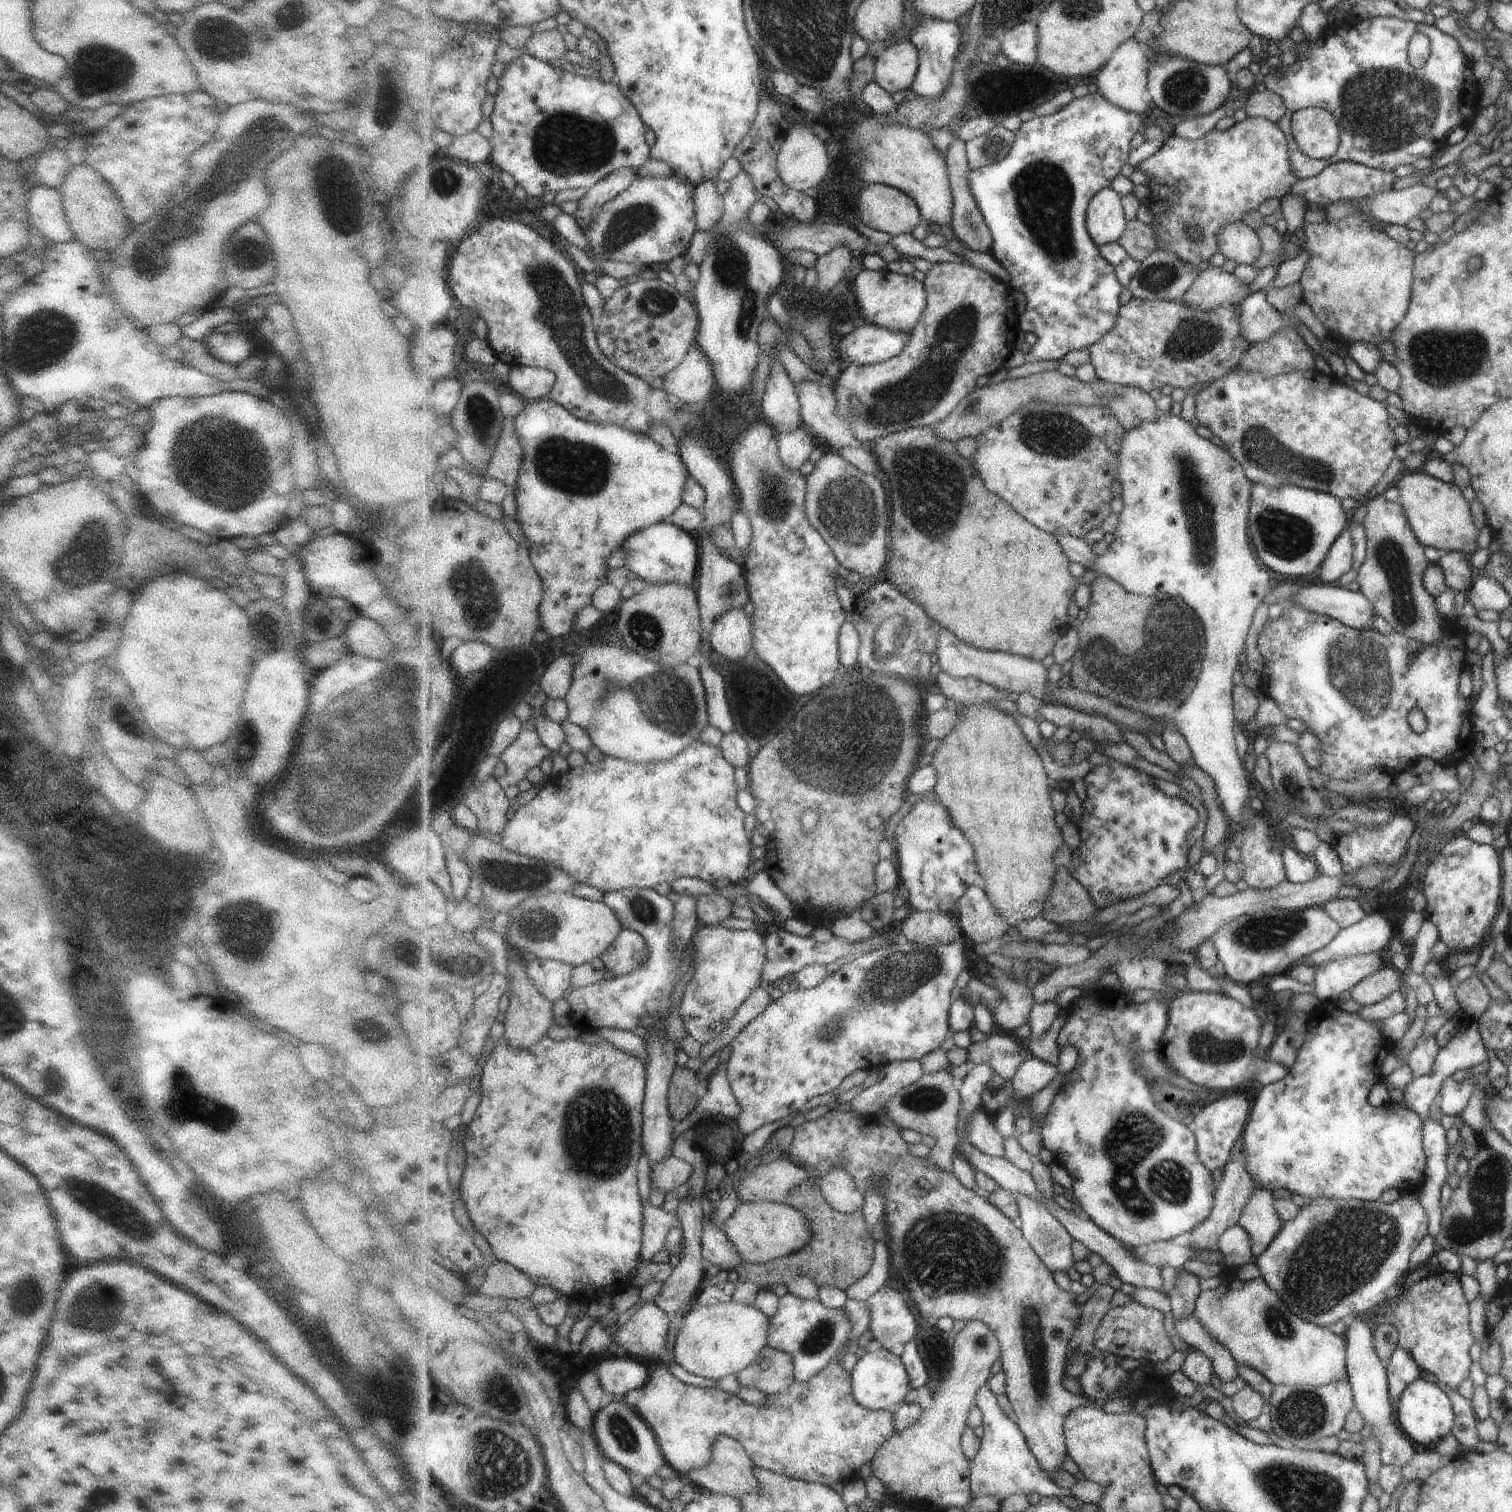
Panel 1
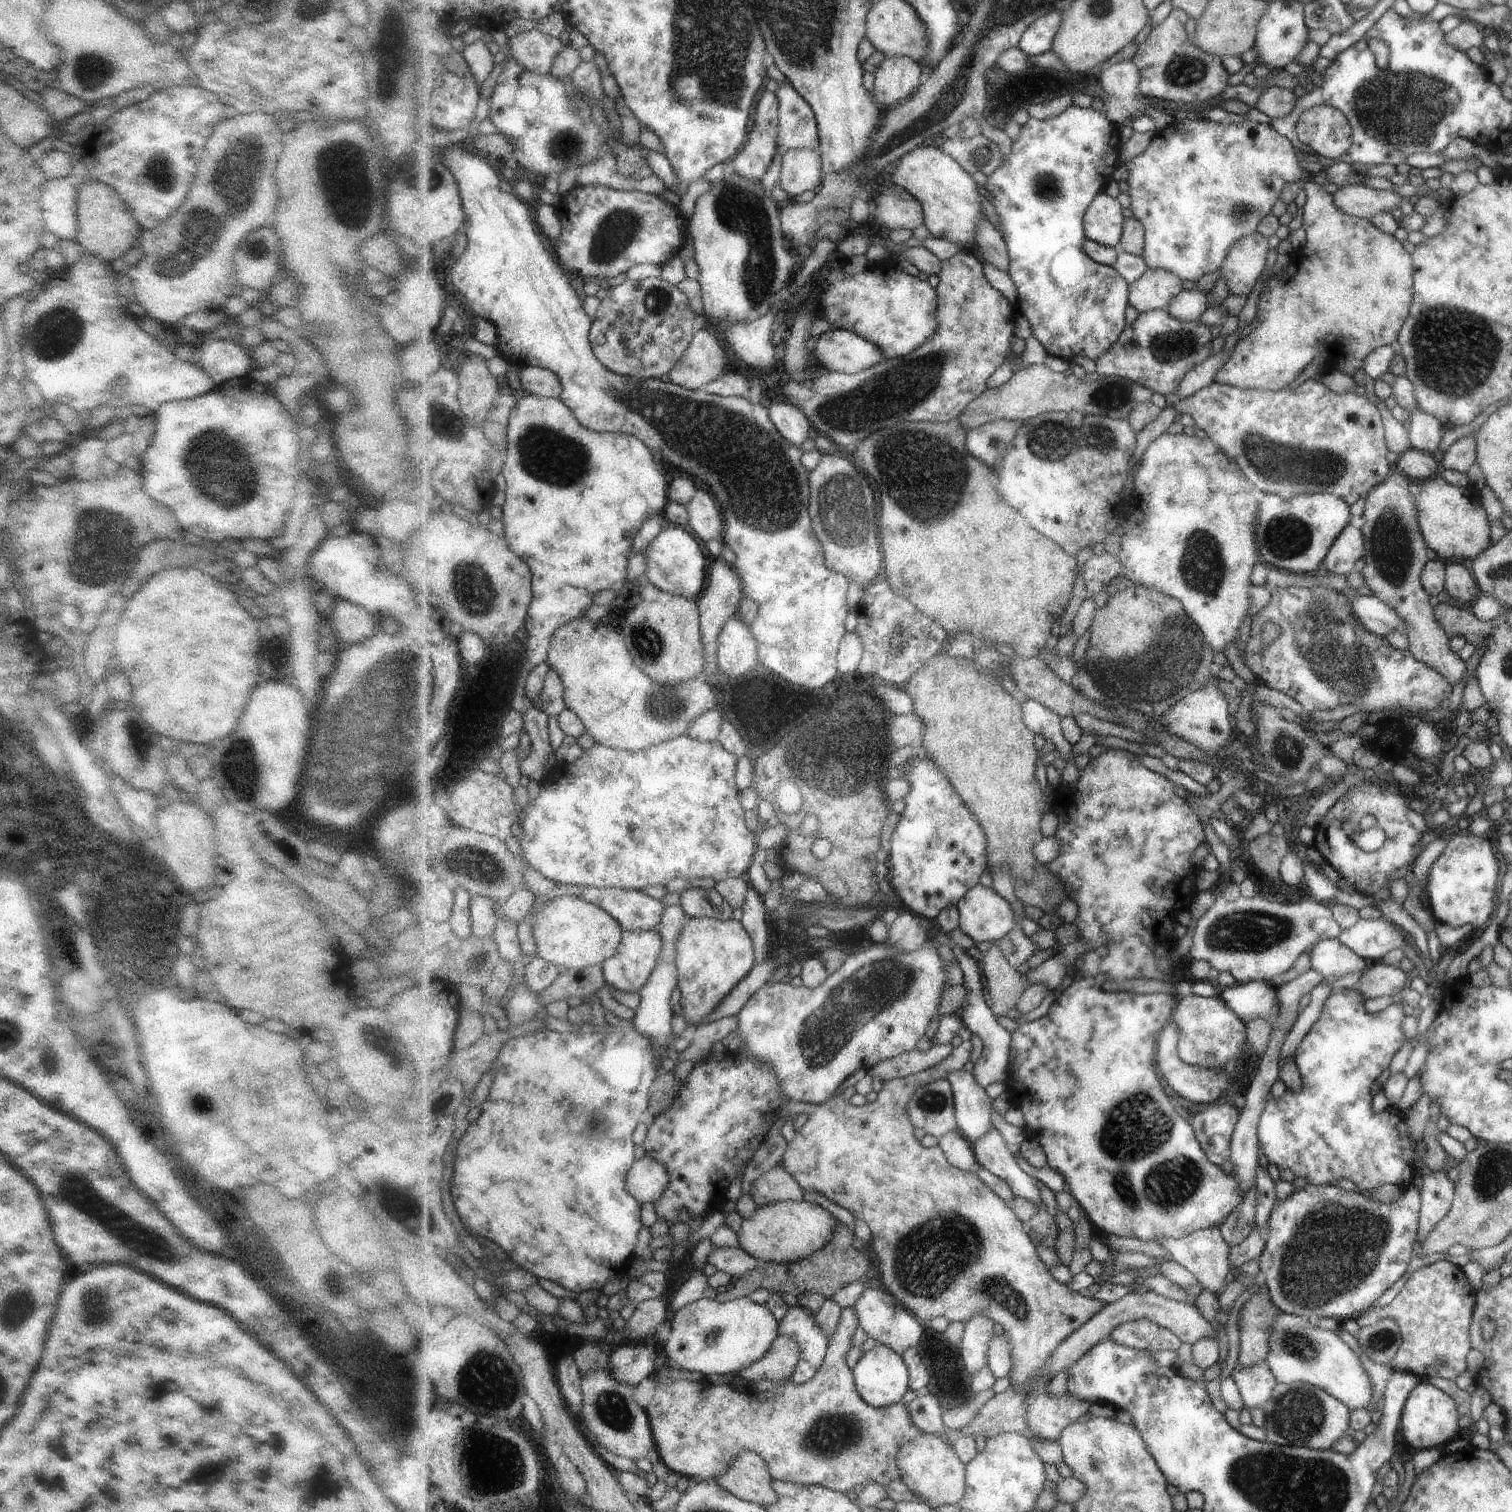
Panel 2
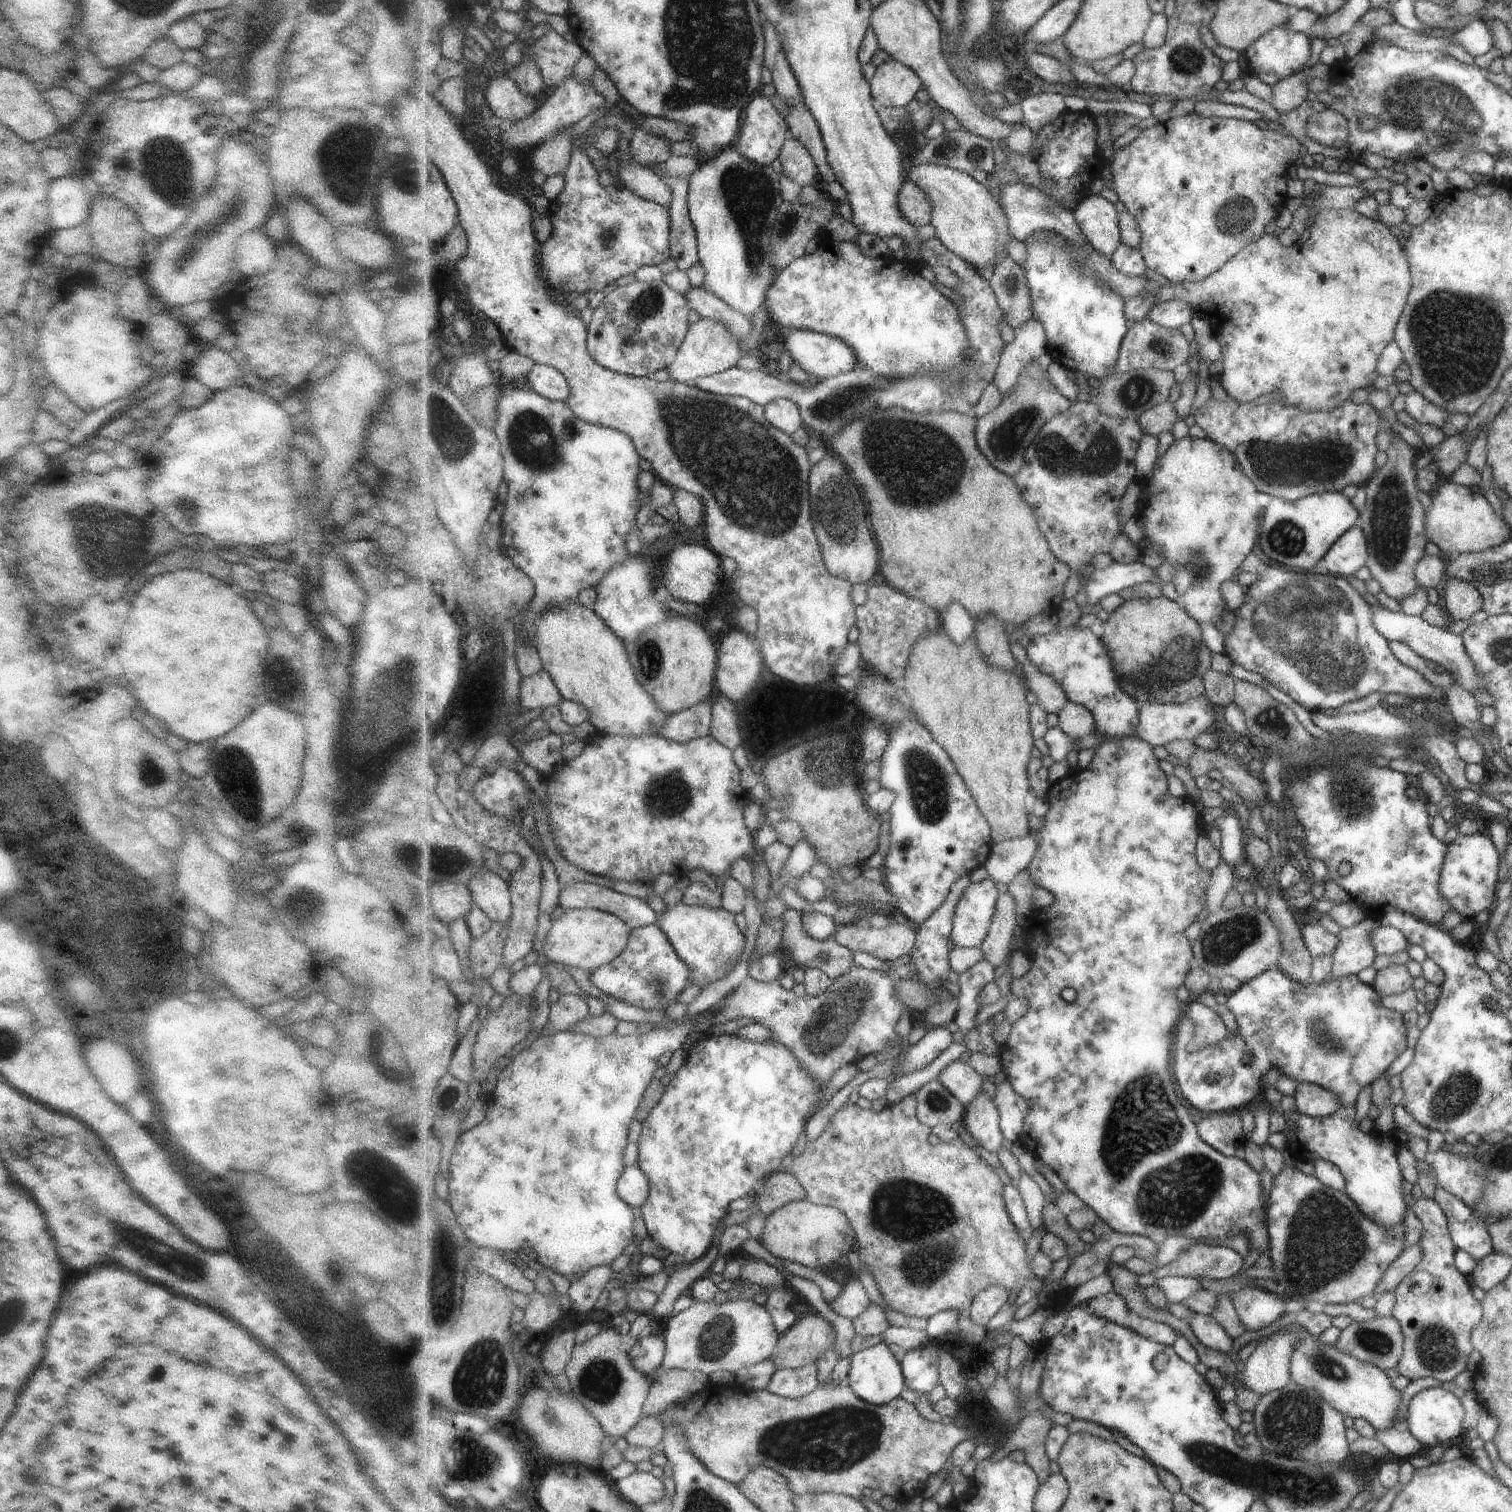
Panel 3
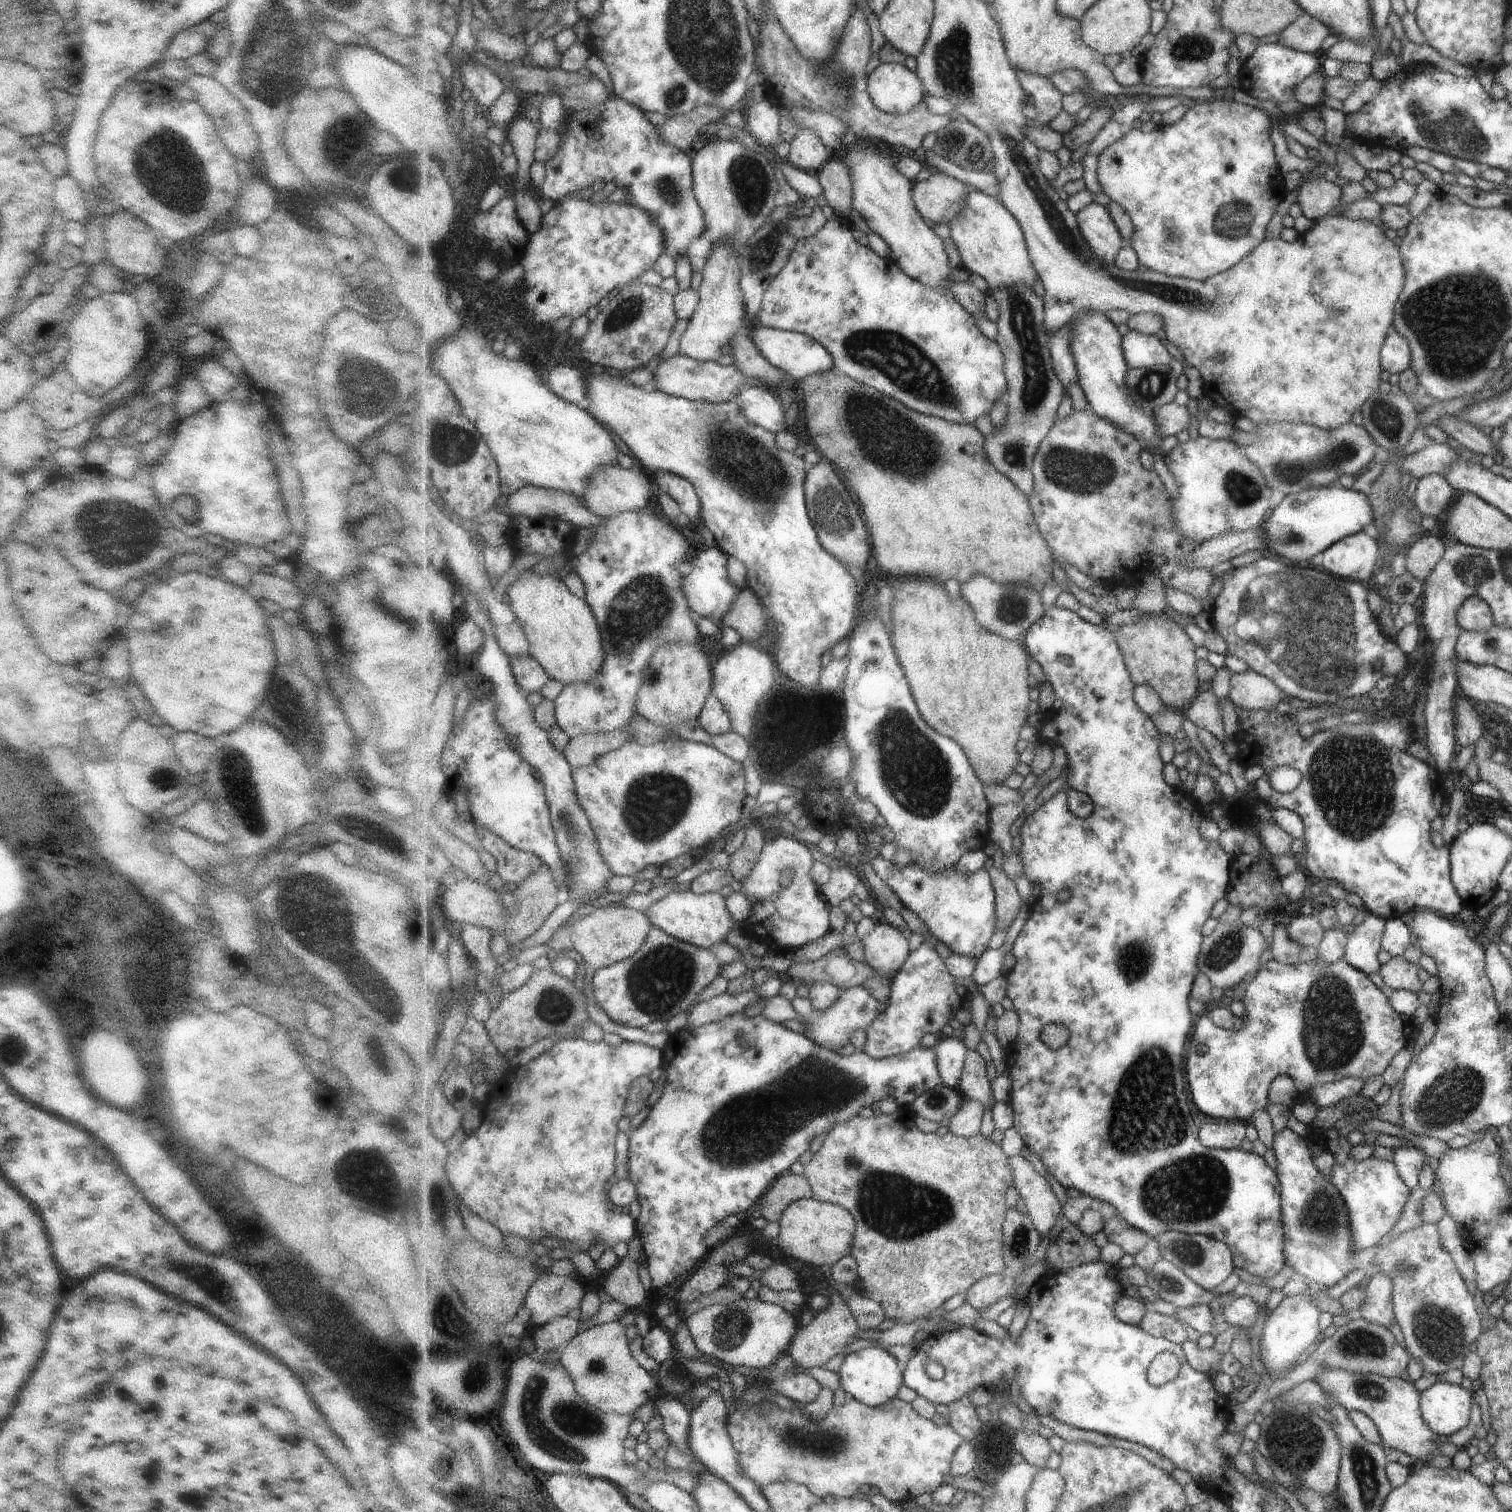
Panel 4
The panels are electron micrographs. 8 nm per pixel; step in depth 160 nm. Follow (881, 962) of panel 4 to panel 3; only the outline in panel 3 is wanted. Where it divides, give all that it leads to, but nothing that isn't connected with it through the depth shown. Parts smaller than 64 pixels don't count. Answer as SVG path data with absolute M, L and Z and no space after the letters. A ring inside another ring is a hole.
M890 920L881 928L862 928L851 923L841 925L832 939L852 951L866 952L884 961L896 961L910 954L917 937L915 926L905 926Z

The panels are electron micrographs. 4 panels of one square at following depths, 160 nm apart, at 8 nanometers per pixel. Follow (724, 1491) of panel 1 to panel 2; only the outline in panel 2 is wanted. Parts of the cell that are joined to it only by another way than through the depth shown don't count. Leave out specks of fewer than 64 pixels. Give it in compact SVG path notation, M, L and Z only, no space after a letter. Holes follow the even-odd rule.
M755 1451L743 1452L732 1467L715 1480L743 1500L764 1507L780 1502L768 1462Z

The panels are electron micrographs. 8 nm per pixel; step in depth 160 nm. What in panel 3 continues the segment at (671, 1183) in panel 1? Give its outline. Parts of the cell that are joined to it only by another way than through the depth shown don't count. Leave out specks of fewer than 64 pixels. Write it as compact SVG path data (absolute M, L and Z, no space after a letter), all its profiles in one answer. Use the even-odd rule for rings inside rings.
M638 1162L627 1167L618 1180L617 1194L635 1209L642 1207L649 1198L650 1180Z

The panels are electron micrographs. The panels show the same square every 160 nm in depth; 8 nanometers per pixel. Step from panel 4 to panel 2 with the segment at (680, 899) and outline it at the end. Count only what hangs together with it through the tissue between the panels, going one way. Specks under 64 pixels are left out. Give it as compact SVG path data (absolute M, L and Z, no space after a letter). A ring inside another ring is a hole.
M697 917L684 924L680 939L676 946L676 963L678 966L678 988L681 992L678 1013L683 1016L691 1032L699 1024L707 1024L713 1011L724 1001L729 993L748 976L758 963L756 961L755 944L748 929L740 921L733 918L726 921L717 918Z

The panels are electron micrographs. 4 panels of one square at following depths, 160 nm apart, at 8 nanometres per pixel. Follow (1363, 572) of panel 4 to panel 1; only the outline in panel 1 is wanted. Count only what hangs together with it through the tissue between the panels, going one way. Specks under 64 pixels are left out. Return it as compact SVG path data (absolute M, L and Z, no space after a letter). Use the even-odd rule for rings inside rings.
M1345 529L1333 541L1325 558L1321 561L1320 570L1317 572L1321 582L1331 585L1336 582L1342 574L1351 568L1351 535L1350 530Z

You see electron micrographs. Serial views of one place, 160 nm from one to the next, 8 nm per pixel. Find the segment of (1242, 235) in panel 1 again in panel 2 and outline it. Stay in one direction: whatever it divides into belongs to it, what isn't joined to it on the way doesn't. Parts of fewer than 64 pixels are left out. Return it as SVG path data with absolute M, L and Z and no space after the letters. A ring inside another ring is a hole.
M1254 233L1239 240L1225 259L1220 271L1209 273L1195 283L1195 289L1209 293L1217 280L1222 278L1228 290L1228 296L1244 296L1245 300L1253 292L1255 284L1263 278L1267 266L1267 254L1271 246L1267 237Z

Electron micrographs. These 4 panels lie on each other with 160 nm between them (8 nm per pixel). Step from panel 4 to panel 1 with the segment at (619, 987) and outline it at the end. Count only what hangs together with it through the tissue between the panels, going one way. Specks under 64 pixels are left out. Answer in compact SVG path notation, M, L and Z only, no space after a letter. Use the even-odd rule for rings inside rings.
M624 929L600 958L614 975L627 975L643 965L648 960L648 954L645 937L633 929Z

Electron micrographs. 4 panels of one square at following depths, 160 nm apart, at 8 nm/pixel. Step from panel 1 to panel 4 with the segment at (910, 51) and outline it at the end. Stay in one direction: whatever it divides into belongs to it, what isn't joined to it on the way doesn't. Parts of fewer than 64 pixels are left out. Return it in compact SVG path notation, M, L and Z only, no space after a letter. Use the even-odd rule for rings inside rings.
M902 61L881 63L868 76L868 96L882 111L907 115L924 100L920 76Z

